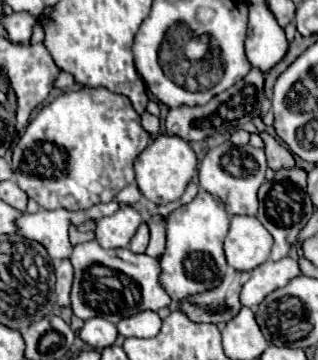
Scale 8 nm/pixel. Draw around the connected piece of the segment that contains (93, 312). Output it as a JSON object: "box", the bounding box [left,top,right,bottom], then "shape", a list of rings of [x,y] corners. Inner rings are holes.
{"box":[70,241,170,323],"shape":[[[96,241],[80,243],[70,257],[74,265],[74,285],[70,293],[70,309],[80,319],[102,317],[110,323],[118,323],[122,317],[130,317],[140,311],[158,311],[170,305],[168,293],[160,287],[160,265],[146,253],[132,253],[126,249],[102,249]]]}

